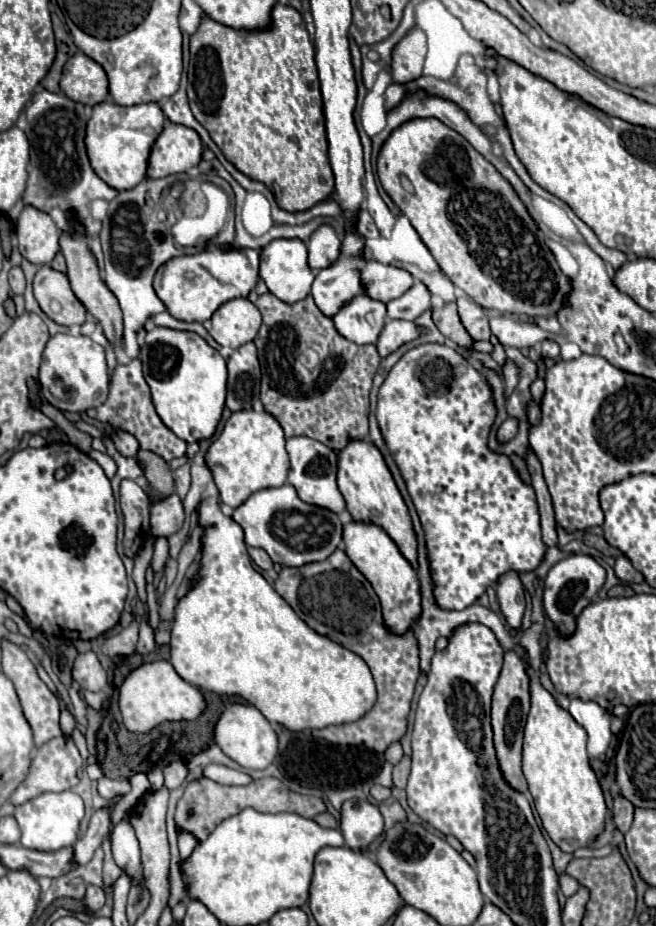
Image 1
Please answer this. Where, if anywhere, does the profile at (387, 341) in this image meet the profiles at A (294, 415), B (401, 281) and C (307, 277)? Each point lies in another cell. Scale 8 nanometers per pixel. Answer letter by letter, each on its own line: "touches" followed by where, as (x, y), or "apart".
A: touches (377, 351)
B: apart
C: apart

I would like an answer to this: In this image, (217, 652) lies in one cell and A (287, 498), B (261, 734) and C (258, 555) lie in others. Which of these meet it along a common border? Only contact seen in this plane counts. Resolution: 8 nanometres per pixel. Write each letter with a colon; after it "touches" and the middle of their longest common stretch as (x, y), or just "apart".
A: touches (242, 530)
B: touches (259, 711)
C: touches (251, 559)

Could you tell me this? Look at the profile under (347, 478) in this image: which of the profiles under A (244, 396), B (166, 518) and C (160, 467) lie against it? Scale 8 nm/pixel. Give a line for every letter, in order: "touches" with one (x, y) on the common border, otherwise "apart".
A: apart
B: apart
C: apart

